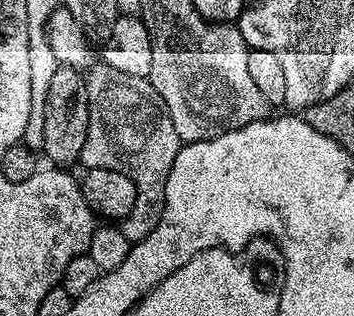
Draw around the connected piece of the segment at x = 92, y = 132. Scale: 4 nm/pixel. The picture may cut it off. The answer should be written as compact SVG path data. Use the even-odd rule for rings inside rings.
M106 66L92 67L86 73L87 101L89 102L89 130L85 138L85 150L79 156L87 156L82 165L84 169L108 168L125 174L137 186L137 202L133 202L133 210L121 221L125 238L132 242L144 240L153 230L157 230L157 222L161 222L161 214L165 210L165 182L169 182L169 170L173 170L173 158L177 158L181 141L173 126L173 118L169 118L169 110L165 102L161 102L161 94L151 85L150 79L142 76L127 76L116 68Z

